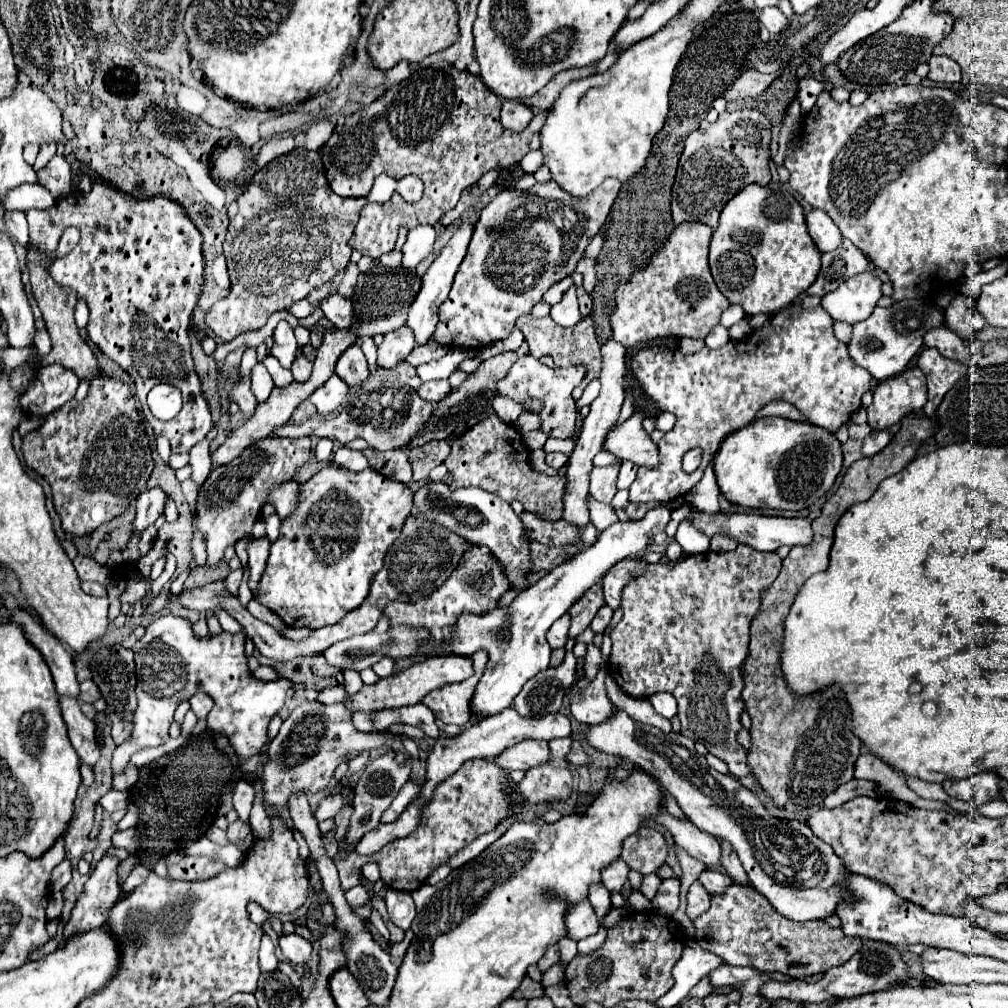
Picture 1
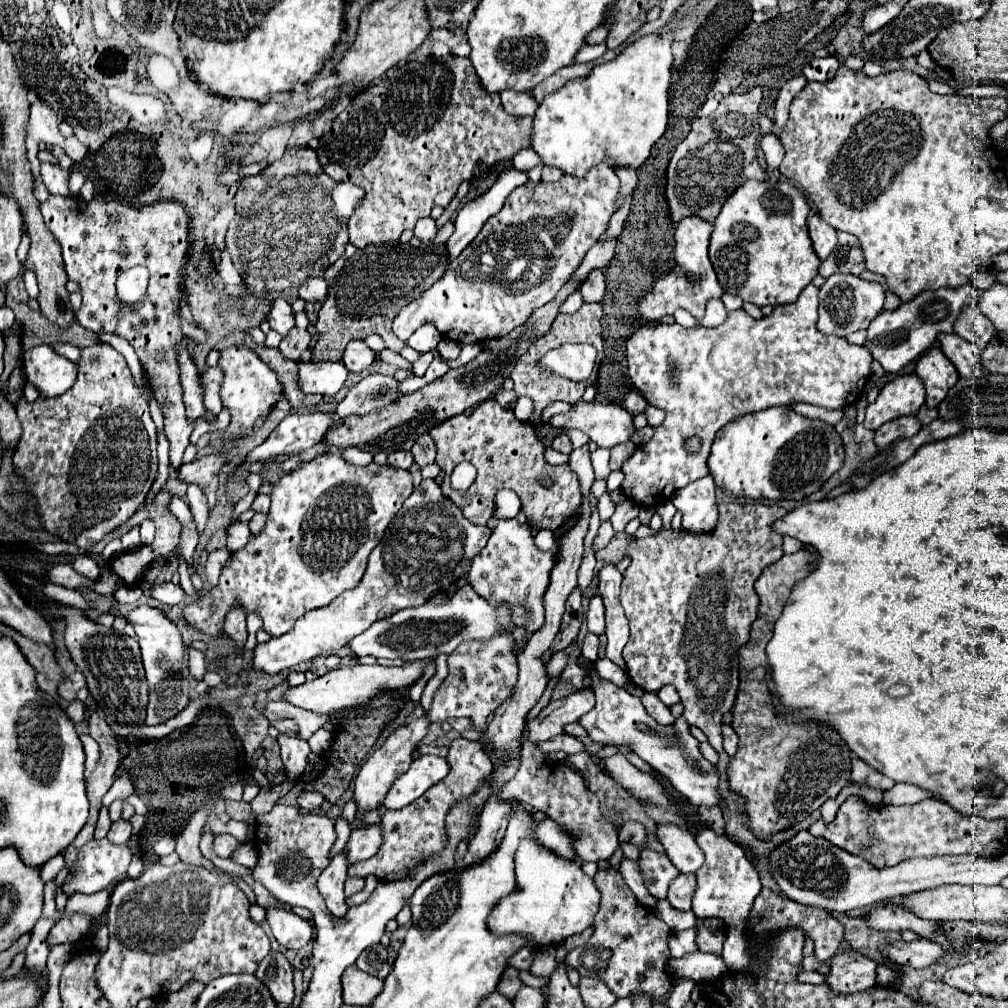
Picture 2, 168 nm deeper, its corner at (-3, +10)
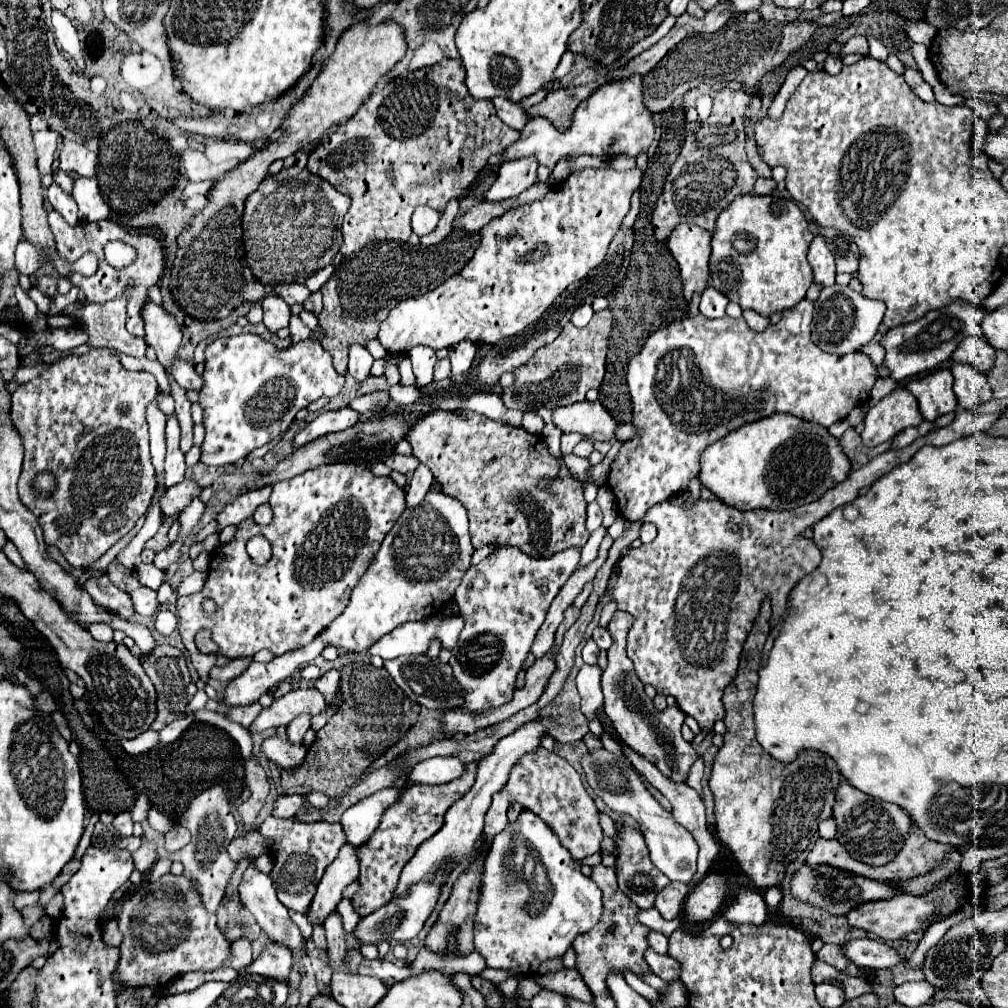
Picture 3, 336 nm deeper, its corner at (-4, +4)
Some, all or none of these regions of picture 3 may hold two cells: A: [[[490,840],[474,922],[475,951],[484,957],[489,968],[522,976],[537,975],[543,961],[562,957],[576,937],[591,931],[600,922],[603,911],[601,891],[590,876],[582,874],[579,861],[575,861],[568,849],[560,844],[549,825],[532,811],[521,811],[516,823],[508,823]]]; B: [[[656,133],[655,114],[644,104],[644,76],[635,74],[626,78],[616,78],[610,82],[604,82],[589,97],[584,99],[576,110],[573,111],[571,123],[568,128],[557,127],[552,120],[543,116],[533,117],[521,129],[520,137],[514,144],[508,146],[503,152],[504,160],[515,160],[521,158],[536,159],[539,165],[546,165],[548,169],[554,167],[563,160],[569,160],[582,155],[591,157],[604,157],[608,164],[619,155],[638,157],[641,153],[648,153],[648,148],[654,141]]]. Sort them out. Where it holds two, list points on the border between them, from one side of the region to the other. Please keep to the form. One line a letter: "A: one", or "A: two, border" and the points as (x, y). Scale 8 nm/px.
A: one
B: one

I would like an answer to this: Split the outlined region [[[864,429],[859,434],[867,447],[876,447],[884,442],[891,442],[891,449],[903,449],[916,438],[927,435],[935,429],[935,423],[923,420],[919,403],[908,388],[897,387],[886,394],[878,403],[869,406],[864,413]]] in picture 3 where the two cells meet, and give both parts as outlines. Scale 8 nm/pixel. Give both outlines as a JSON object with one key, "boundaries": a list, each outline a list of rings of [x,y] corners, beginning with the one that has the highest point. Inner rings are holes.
{"boundaries":[[[[897,387],[864,413],[864,429],[859,434],[867,447],[891,442],[897,433],[923,421],[919,403],[908,388]]],[[[923,420],[917,426],[907,427],[906,429],[903,429],[903,431],[900,431],[900,433],[897,433],[895,437],[891,439],[891,449],[896,450],[907,447],[913,443],[916,438],[927,435],[930,430],[935,429],[934,425],[934,422]]]]}

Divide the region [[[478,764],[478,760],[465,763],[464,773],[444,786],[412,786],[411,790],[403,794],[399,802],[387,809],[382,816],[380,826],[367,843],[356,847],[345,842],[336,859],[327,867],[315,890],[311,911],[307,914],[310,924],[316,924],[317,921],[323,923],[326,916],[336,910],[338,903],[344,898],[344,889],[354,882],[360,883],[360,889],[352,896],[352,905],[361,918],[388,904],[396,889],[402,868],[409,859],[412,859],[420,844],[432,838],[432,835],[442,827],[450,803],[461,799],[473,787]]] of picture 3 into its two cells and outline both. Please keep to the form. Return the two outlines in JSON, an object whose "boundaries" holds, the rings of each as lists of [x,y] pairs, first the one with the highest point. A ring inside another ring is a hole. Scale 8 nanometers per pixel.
{"boundaries":[[[[478,760],[465,763],[464,773],[444,786],[412,786],[399,802],[387,809],[372,837],[359,846],[360,873],[357,882],[360,883],[360,889],[352,896],[352,905],[361,918],[391,901],[402,868],[412,859],[420,844],[432,838],[442,827],[450,803],[461,799],[473,787],[478,764]]],[[[345,842],[315,890],[311,911],[307,914],[310,924],[316,924],[317,921],[323,923],[326,916],[336,910],[338,903],[344,898],[344,889],[357,882],[359,873],[359,847]]]]}

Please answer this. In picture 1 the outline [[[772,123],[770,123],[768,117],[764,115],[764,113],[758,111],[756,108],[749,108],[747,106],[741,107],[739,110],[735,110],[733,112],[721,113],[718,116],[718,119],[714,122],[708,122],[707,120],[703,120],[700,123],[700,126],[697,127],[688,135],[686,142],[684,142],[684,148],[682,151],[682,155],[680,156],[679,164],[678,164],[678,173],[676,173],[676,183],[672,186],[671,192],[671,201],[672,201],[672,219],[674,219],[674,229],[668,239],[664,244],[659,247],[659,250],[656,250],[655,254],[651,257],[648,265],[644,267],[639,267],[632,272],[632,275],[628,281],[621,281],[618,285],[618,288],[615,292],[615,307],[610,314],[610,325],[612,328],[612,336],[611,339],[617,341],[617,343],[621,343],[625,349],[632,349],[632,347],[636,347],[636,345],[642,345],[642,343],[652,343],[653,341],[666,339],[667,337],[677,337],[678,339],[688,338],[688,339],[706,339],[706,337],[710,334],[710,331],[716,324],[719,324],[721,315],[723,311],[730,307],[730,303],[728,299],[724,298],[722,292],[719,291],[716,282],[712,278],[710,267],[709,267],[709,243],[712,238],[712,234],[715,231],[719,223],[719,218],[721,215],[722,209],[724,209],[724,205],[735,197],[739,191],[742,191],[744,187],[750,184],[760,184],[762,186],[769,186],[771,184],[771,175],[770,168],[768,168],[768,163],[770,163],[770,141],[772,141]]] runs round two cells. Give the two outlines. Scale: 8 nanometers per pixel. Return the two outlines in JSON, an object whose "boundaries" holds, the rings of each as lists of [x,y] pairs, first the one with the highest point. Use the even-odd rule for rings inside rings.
{"boundaries":[[[[743,106],[733,112],[726,110],[714,122],[703,120],[700,126],[688,135],[677,167],[676,183],[672,186],[671,192],[672,219],[676,225],[684,222],[700,222],[715,229],[724,205],[744,187],[750,184],[772,185],[770,168],[768,168],[770,141],[773,140],[772,126],[764,113],[756,108]]],[[[700,222],[675,225],[648,265],[635,269],[628,281],[619,283],[615,307],[609,317],[611,339],[625,349],[667,337],[706,339],[719,324],[723,311],[730,307],[710,272],[709,243],[714,231]]]]}

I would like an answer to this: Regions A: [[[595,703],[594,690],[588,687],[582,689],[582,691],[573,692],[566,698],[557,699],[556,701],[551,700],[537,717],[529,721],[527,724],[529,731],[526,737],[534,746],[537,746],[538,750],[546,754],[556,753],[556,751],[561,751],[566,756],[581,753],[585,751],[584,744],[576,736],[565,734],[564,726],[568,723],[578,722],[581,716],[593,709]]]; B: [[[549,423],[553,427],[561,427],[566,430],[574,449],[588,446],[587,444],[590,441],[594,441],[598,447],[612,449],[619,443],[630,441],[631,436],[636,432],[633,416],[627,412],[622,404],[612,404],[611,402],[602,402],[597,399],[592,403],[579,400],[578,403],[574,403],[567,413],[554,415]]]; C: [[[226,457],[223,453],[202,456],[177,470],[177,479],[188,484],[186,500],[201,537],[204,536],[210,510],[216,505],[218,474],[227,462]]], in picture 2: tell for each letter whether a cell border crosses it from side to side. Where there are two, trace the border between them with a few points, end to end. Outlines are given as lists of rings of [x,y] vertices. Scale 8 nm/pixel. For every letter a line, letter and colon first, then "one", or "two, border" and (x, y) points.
A: two, border (564, 732), (542, 740), (535, 745)
B: two, border (566, 430), (568, 428), (578, 429), (584, 432), (591, 440)
C: two, border (188, 484), (194, 483), (203, 491), (210, 509)

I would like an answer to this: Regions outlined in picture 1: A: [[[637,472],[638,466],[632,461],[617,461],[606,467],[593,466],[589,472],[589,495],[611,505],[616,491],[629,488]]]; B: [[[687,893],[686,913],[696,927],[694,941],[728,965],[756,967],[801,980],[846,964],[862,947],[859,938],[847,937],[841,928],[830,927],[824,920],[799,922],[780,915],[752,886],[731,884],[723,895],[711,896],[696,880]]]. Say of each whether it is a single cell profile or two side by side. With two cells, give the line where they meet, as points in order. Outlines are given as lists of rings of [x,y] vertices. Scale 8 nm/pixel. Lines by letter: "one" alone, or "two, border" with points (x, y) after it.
A: two, border (620, 462), (616, 479), (616, 486), (619, 489)
B: two, border (712, 896), (707, 909), (693, 920)

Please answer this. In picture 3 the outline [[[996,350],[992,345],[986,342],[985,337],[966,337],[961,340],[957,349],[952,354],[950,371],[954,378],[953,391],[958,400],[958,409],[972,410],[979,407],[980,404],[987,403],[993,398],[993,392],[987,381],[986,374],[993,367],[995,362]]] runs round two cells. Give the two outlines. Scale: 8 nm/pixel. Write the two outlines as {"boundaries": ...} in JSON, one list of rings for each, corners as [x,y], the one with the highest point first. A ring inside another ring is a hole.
{"boundaries":[[[[970,336],[961,340],[951,359],[971,363],[979,373],[988,374],[991,367],[995,365],[995,353],[996,350],[986,342],[985,337]]],[[[951,361],[950,371],[954,378],[953,391],[958,409],[972,410],[993,398],[986,374],[979,373],[971,363]]]]}

